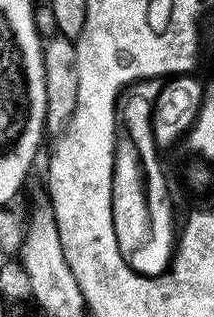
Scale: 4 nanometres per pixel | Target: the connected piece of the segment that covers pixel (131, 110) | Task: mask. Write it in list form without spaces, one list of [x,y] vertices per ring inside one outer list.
[[[128,97],[120,105],[120,123],[124,125],[124,136],[117,138],[115,148],[115,168],[119,172],[127,172],[128,151],[132,159],[131,174],[144,178],[144,190],[146,193],[146,204],[149,207],[150,236],[145,239],[144,245],[128,257],[130,267],[135,272],[144,276],[156,276],[169,268],[176,249],[176,227],[174,231],[174,211],[170,193],[166,185],[166,179],[160,169],[158,161],[158,148],[155,145],[154,134],[151,132],[151,109],[152,103],[136,103],[133,98]]]

